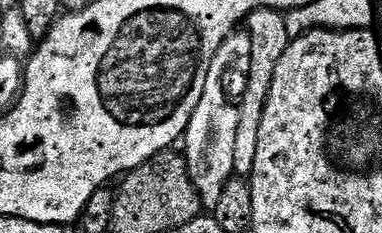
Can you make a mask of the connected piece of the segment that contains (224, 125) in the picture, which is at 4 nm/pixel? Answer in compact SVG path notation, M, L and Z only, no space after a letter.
M245 32L230 34L224 40L224 44L220 44L220 52L216 52L216 56L212 60L212 68L208 72L208 80L204 84L204 96L200 96L200 104L196 104L196 112L184 135L184 143L186 142L184 157L192 176L192 182L196 184L203 207L206 208L217 207L226 186L231 183L236 174L236 128L240 124L240 116L237 105L233 101L230 103L230 98L226 95L226 78L231 73L231 70L226 67L226 62L229 62L233 68L237 67L240 62L245 63L249 59L251 52L252 40L250 35Z

